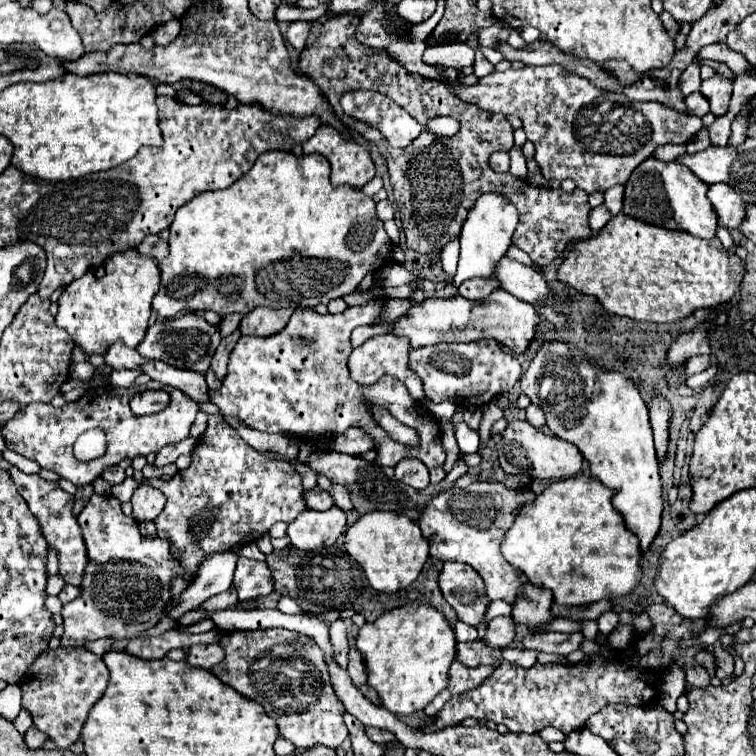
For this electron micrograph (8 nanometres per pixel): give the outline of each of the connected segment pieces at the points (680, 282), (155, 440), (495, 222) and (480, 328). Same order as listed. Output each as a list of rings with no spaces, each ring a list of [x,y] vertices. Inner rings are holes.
[[[618,213],[604,225],[600,233],[574,243],[574,249],[558,269],[558,279],[580,293],[594,295],[604,305],[604,309],[614,315],[624,315],[636,321],[670,323],[690,317],[696,309],[718,307],[734,301],[738,297],[744,273],[744,261],[736,253],[730,253],[716,237],[696,239],[686,231],[652,227],[624,213]]]
[[[94,387],[88,389],[78,401],[72,401],[64,405],[62,409],[56,409],[48,403],[30,403],[24,405],[2,429],[2,437],[6,439],[8,449],[24,455],[30,461],[36,461],[42,469],[50,469],[58,473],[60,477],[72,481],[76,487],[92,483],[104,467],[118,465],[122,459],[136,459],[138,455],[158,453],[164,445],[182,441],[190,435],[190,427],[198,413],[198,403],[188,399],[178,389],[168,389],[170,403],[166,409],[154,415],[142,415],[136,417],[130,411],[130,397],[132,389],[114,389],[114,387]],[[42,425],[48,429],[44,431]],[[88,429],[102,429],[108,439],[106,453],[94,461],[82,463],[74,457],[72,445],[74,441]]]
[[[496,193],[482,195],[462,225],[458,273],[450,284],[458,288],[462,281],[472,279],[472,277],[490,279],[496,273],[500,259],[506,257],[508,247],[512,245],[510,239],[512,239],[512,233],[516,229],[516,223],[518,223],[518,209],[504,195],[496,195]]]
[[[496,289],[482,301],[468,301],[460,295],[446,299],[428,297],[424,301],[418,301],[408,309],[408,313],[404,313],[392,323],[390,333],[410,339],[412,349],[442,341],[468,343],[478,339],[496,339],[498,343],[508,345],[514,353],[524,353],[528,349],[528,343],[536,335],[536,325],[538,325],[538,315],[530,303],[516,299],[504,289]]]

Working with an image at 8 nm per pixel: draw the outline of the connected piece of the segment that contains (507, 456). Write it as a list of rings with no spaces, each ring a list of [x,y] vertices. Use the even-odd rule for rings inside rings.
[[[514,421],[502,433],[502,443],[498,443],[498,461],[500,461],[500,467],[510,475],[556,481],[556,479],[578,475],[582,471],[584,457],[574,443],[554,435],[546,435],[526,421]]]

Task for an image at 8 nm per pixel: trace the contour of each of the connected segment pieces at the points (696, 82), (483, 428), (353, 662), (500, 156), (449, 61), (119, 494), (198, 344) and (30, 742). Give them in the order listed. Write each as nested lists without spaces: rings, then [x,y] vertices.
[[[696,63],[688,65],[688,69],[680,77],[680,89],[682,89],[684,97],[694,93],[694,91],[700,91],[700,83],[702,83],[702,79],[700,79],[700,67]]]
[[[492,401],[492,403],[488,403],[488,405],[484,405],[482,407],[482,423],[480,423],[480,429],[478,429],[478,433],[480,433],[480,445],[482,447],[486,447],[488,445],[488,441],[490,441],[490,435],[492,435],[492,423],[496,421],[496,419],[500,419],[502,415],[504,415],[504,411],[498,407],[498,403],[496,401]]]
[[[350,645],[350,651],[348,651],[348,675],[352,679],[352,683],[376,705],[380,705],[378,701],[378,695],[368,687],[366,683],[366,667],[364,667],[364,661],[362,661],[362,655],[358,653],[358,649],[354,645]]]
[[[492,153],[492,155],[490,155],[490,167],[492,167],[494,171],[498,171],[498,173],[508,171],[508,167],[510,167],[510,157],[508,157],[508,153]]]
[[[450,43],[444,47],[434,47],[434,49],[428,47],[424,53],[424,63],[444,65],[444,67],[452,67],[452,69],[472,67],[474,65],[474,51],[466,43]]]
[[[126,477],[124,483],[112,487],[112,495],[114,495],[116,499],[120,499],[120,501],[130,501],[130,497],[132,497],[132,493],[134,493],[134,489],[136,489],[138,485],[140,485],[140,483],[136,483],[132,477]]]
[[[180,315],[176,319],[168,319],[166,323],[154,323],[152,327],[148,327],[144,341],[136,349],[148,359],[160,359],[172,367],[206,373],[220,341],[220,325],[210,325],[200,315]]]
[[[32,727],[26,735],[24,735],[24,739],[26,739],[26,745],[28,747],[42,747],[44,743],[46,743],[46,735],[44,733],[40,733],[40,729],[36,729],[36,727]]]

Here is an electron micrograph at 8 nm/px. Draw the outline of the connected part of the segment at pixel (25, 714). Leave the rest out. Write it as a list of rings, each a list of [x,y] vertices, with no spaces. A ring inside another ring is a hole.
[[[22,707],[20,715],[14,719],[14,725],[16,725],[16,729],[18,729],[18,731],[24,735],[24,733],[26,733],[26,731],[32,727],[32,715],[30,715],[30,711]]]

